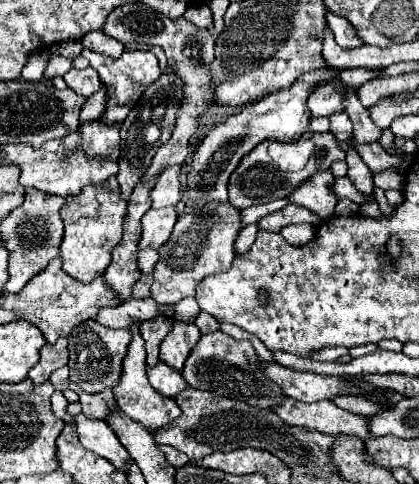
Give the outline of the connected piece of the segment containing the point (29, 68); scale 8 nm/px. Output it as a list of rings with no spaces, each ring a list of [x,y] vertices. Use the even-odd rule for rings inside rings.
[[[40,50],[40,54],[38,52],[34,52],[32,56],[30,56],[30,60],[28,60],[28,64],[26,64],[26,68],[22,70],[22,78],[36,78],[36,80],[42,80],[42,72],[44,72],[44,68],[46,68],[46,62],[48,62],[48,50]]]

